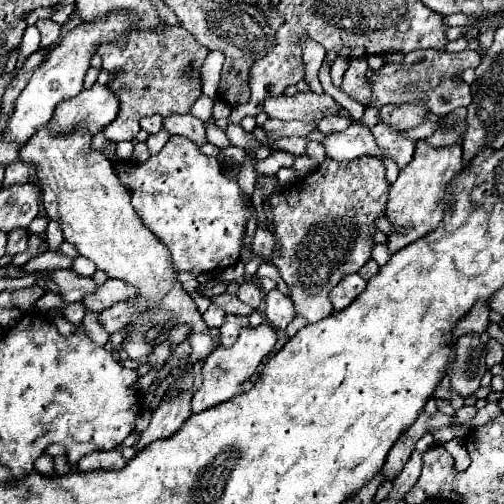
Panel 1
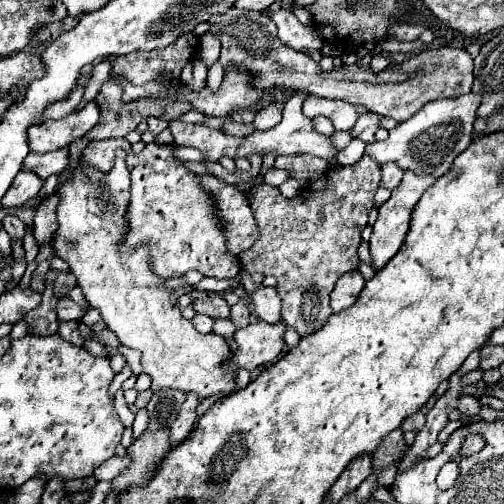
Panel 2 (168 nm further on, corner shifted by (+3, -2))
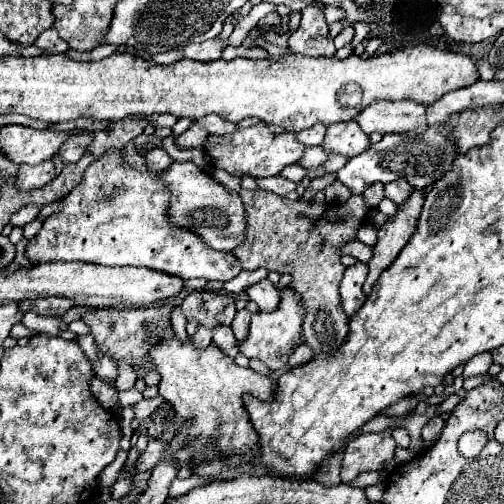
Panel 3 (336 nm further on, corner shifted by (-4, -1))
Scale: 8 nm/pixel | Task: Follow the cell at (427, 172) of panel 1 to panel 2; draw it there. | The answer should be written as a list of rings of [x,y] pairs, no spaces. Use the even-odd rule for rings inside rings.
[[[405,172],[401,184],[391,192],[391,198],[379,206],[379,218],[373,224],[373,234],[369,240],[369,252],[373,258],[373,270],[381,270],[401,248],[407,232],[409,232],[409,220],[411,220],[411,212],[415,208],[415,204],[419,202],[419,198],[423,196],[423,192],[435,182],[433,176],[417,176],[413,172]]]

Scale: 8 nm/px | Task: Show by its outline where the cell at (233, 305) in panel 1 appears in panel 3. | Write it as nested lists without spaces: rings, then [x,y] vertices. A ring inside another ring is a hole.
[[[192,291],[184,303],[182,313],[186,319],[196,319],[200,325],[230,325],[236,315],[236,305],[230,295],[216,291]]]

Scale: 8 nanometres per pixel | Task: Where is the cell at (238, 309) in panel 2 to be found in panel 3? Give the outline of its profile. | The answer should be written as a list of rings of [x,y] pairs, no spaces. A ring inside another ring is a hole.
[[[242,309],[242,311],[238,311],[236,313],[236,317],[234,317],[234,321],[232,321],[232,331],[234,331],[234,335],[236,335],[236,339],[238,339],[238,343],[242,343],[242,339],[246,337],[246,333],[248,333],[248,325],[250,325],[250,311],[248,309]]]

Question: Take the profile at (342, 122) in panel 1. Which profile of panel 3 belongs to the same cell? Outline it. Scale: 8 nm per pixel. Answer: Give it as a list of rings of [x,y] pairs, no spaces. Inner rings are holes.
[[[316,123],[316,125],[312,125],[312,127],[298,133],[298,139],[304,145],[322,145],[324,137],[326,137],[326,125],[324,123]]]

